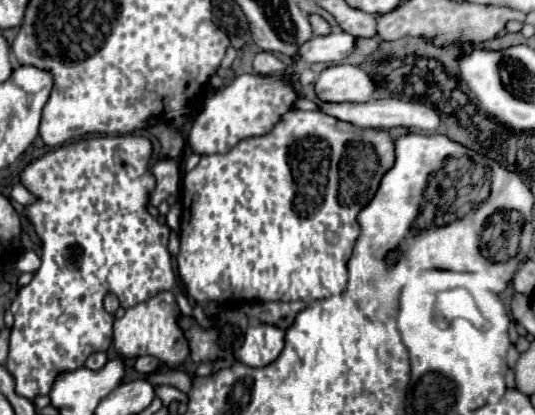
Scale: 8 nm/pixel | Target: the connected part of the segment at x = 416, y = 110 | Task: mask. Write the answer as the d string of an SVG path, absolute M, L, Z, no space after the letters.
M387 98L387 100L369 100L363 104L353 104L353 102L321 102L317 104L321 112L343 120L351 122L359 128L393 128L393 126L405 126L405 128L419 128L425 132L435 132L439 126L437 112L431 106L417 104L417 102L403 102L397 98Z

